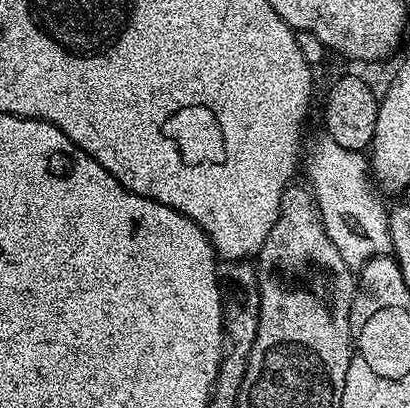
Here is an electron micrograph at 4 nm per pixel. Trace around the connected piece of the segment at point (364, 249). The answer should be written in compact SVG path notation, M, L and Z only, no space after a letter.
M328 138L325 139L324 143L322 143L313 152L309 160L307 157L306 166L307 162L308 162L308 178L309 178L309 180L307 179L307 181L312 193L316 198L316 204L320 210L320 219L324 226L324 230L327 232L327 236L330 237L330 240L333 241L334 246L336 247L338 252L341 253L342 260L345 261L346 266L351 270L353 270L354 272L359 272L361 269L363 269L366 263L368 263L369 260L371 260L372 258L389 255L393 251L393 249L392 249L392 237L390 236L389 232L388 210L385 208L385 206L384 207L382 206L380 201L376 200L372 192L372 190L374 191L374 186L370 175L370 162L369 159L365 156L365 153L363 151L342 148L340 144Z

